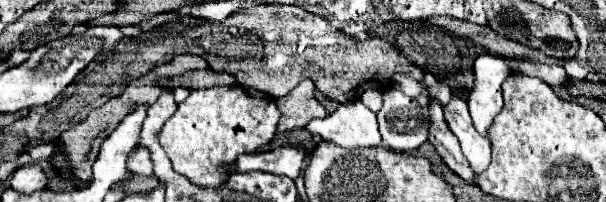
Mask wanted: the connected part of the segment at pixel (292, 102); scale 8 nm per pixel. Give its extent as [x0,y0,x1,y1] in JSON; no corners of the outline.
[277,80,327,132]

